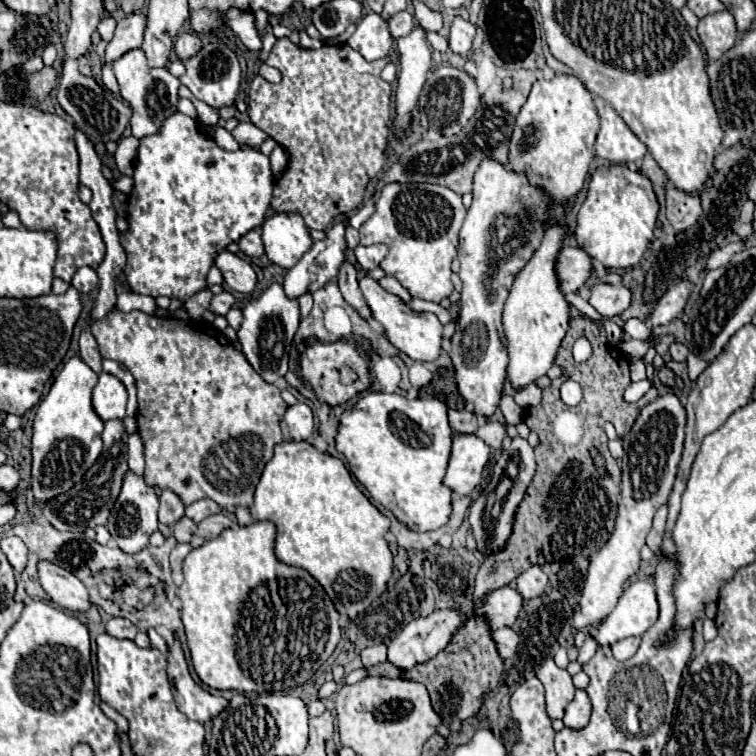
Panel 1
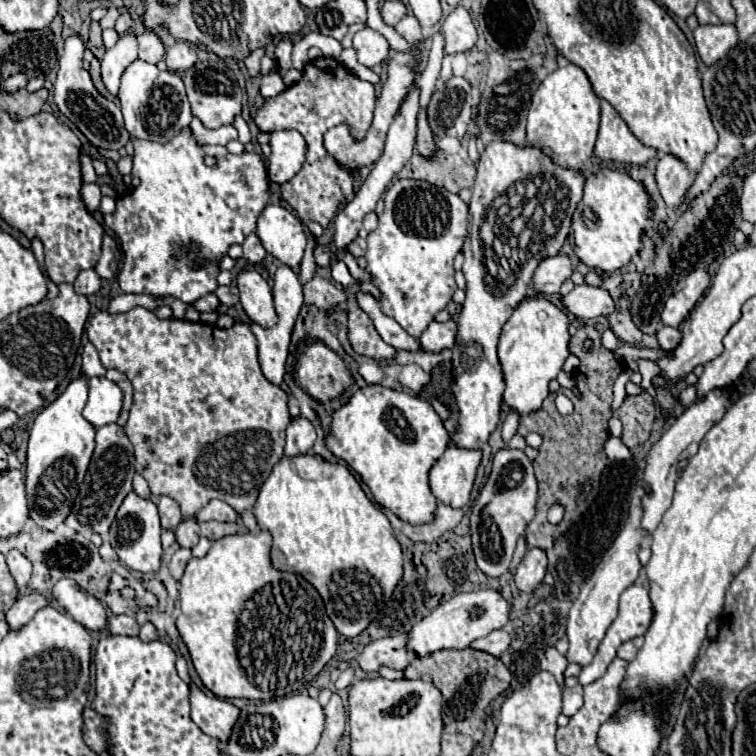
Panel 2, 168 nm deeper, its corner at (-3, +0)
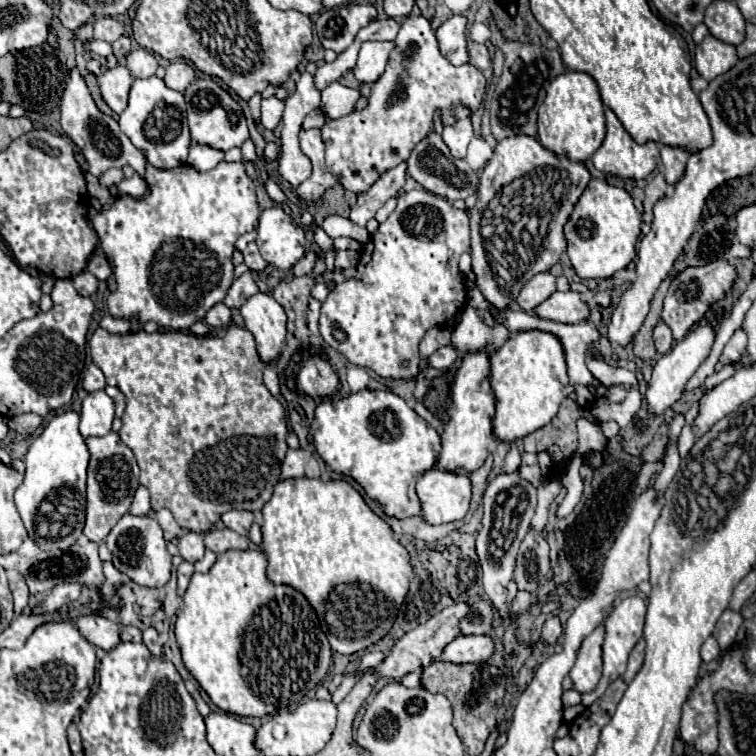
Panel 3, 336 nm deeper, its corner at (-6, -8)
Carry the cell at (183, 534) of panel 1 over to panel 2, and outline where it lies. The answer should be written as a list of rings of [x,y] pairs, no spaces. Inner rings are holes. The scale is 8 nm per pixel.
[[[185,518],[173,532],[177,542],[185,548],[193,548],[199,542],[199,524],[195,518]]]

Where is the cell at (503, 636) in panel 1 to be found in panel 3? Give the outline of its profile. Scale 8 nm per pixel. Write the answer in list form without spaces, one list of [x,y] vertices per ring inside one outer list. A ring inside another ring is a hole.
[[[456,636],[444,650],[440,660],[452,664],[484,662],[494,652],[494,640],[490,636]]]

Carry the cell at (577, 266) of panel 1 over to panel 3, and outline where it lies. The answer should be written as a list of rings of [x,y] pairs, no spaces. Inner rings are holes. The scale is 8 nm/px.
[[[542,272],[542,274],[536,274],[534,278],[530,278],[530,282],[526,282],[526,286],[522,286],[516,302],[524,312],[530,312],[540,302],[544,302],[554,290],[556,290],[556,278],[550,272]]]

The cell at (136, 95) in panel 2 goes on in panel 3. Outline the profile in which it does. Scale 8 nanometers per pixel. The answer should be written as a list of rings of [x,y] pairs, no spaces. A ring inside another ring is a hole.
[[[150,76],[146,80],[134,80],[130,90],[128,108],[120,114],[120,130],[130,142],[142,150],[148,164],[158,170],[168,170],[186,164],[190,148],[190,128],[186,122],[186,102],[176,90],[170,90],[164,80]]]

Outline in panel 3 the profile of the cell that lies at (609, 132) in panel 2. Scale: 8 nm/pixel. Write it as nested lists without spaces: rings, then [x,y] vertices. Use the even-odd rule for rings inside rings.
[[[606,108],[606,138],[602,146],[592,154],[592,164],[596,166],[596,170],[614,174],[626,180],[642,180],[650,172],[654,172],[654,168],[658,166],[658,158],[660,158],[660,150],[656,142],[646,142],[646,144],[634,142],[632,136],[624,130],[620,120],[616,118],[616,114],[610,108]]]

